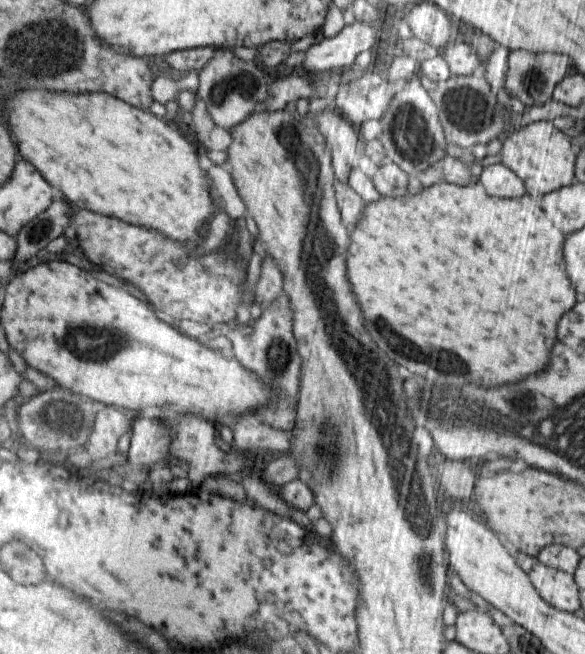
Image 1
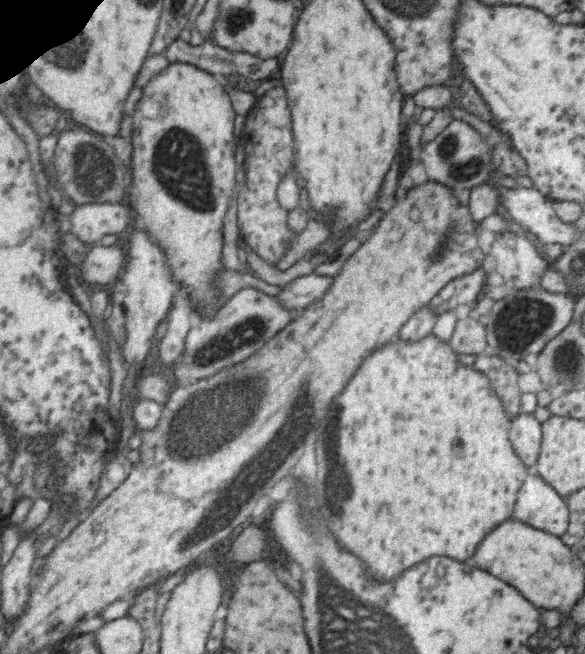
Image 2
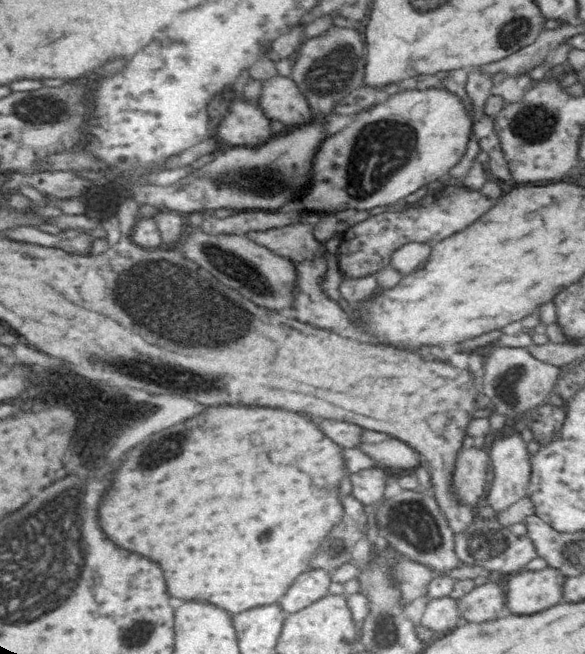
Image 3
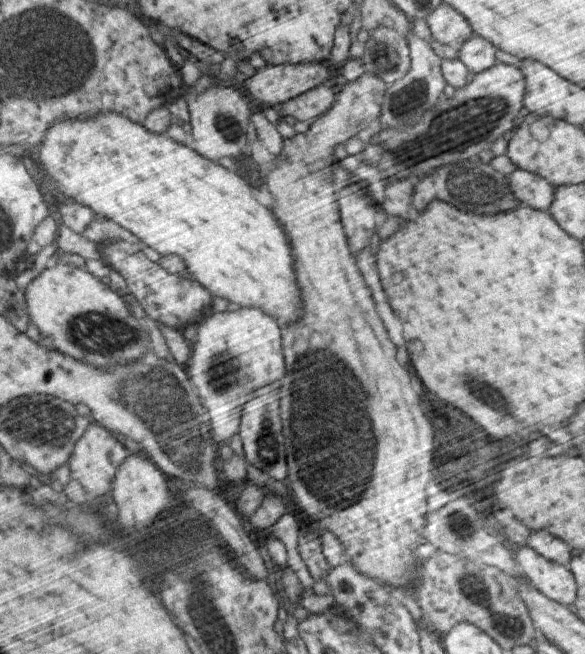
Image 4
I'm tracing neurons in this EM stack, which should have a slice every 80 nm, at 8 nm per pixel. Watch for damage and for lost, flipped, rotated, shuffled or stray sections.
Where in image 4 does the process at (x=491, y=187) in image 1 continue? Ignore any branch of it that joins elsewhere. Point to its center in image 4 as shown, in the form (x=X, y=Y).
(x=530, y=191)

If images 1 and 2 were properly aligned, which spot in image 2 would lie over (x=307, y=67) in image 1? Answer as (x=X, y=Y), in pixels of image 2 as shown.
(x=523, y=206)

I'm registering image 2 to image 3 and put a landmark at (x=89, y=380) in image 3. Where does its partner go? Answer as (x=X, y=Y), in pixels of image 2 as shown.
(x=238, y=530)

